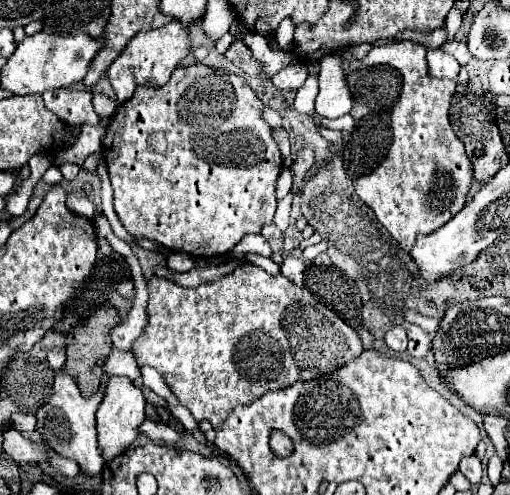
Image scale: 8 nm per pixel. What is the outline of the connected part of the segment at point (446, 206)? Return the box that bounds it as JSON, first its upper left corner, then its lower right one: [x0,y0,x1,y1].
[354,41,473,251]

